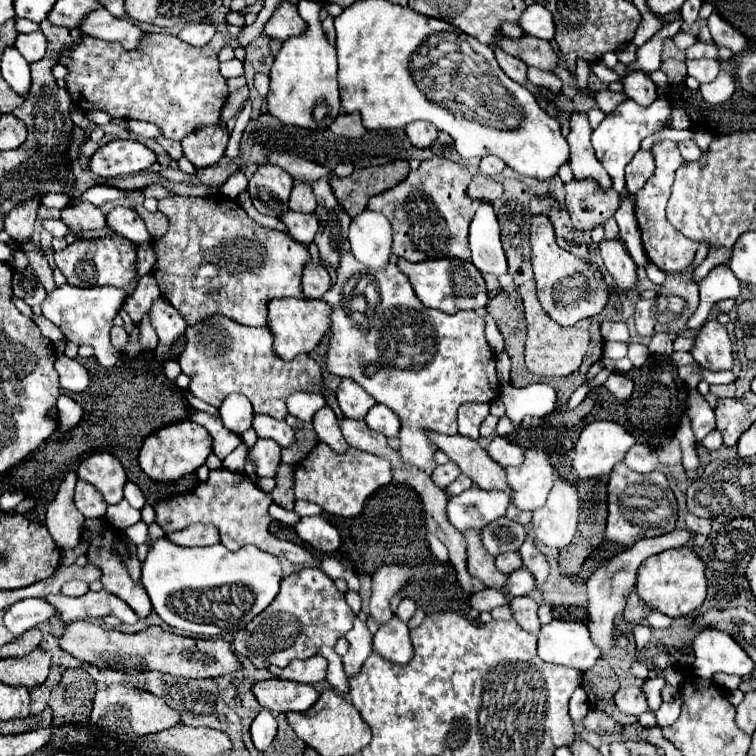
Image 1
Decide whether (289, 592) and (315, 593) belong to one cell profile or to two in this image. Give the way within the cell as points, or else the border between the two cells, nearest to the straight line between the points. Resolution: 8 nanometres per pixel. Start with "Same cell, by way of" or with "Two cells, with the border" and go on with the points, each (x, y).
Same cell, by way of (302, 599)

